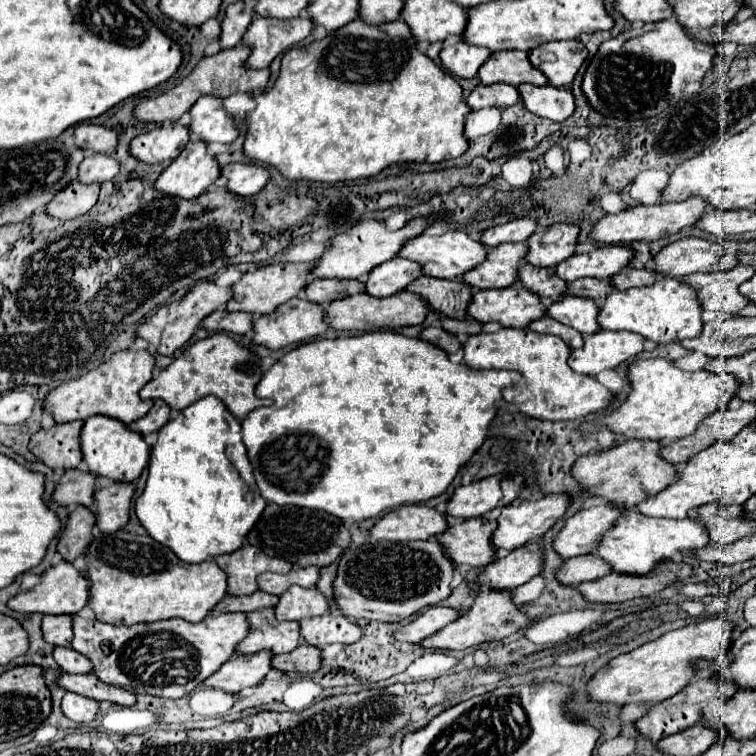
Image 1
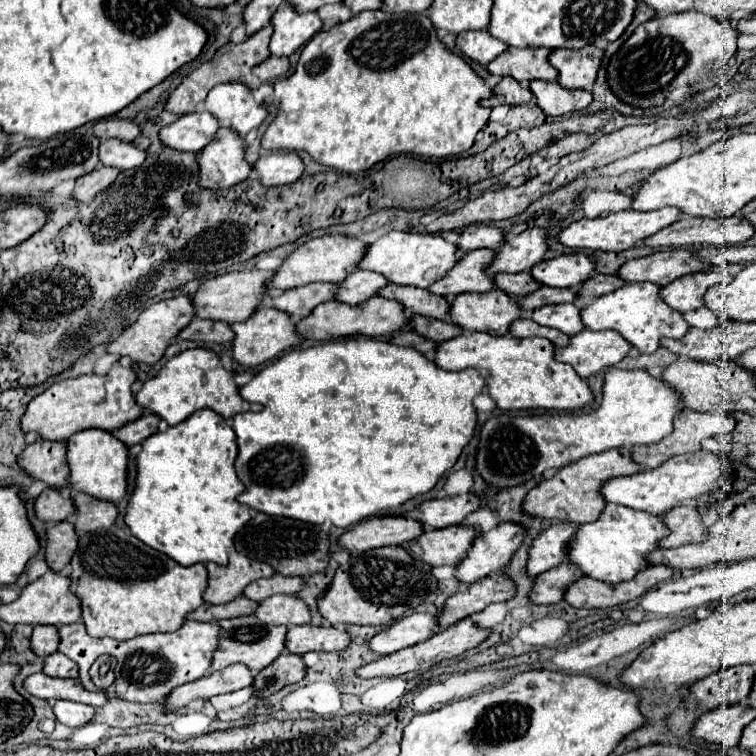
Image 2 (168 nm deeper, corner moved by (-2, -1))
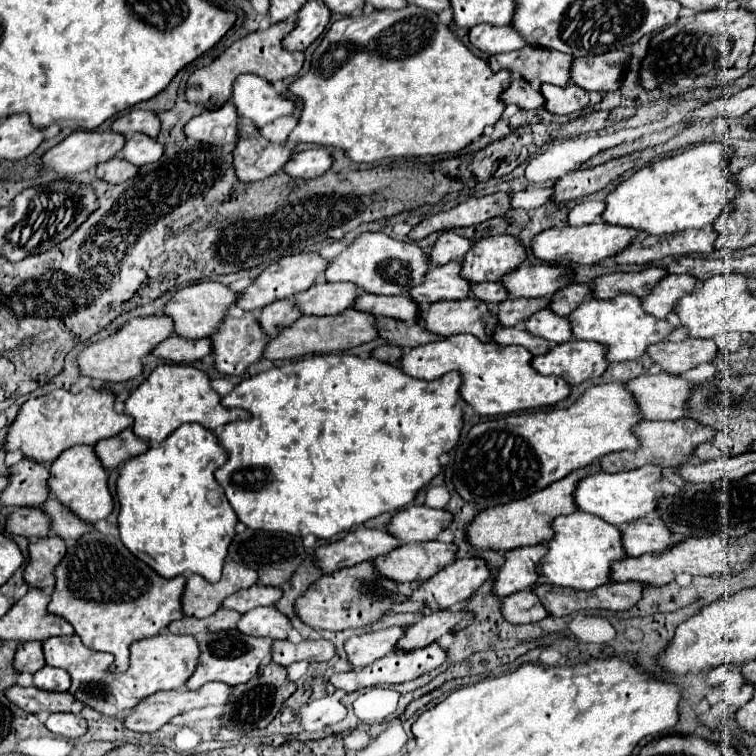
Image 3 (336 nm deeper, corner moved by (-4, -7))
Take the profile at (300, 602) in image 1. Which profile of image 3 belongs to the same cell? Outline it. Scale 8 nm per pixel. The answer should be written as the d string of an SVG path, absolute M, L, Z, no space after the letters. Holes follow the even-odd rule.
M255 607L239 619L237 629L247 635L285 639L291 629L291 619L281 611L275 611L275 607Z

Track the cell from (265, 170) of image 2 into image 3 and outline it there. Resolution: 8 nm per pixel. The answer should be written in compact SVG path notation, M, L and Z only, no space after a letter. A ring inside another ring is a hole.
M313 147L295 153L287 161L287 167L283 167L283 171L295 179L315 179L331 167L331 161L333 159L325 147Z

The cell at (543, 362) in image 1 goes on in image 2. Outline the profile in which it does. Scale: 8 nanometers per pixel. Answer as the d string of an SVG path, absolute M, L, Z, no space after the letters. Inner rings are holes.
M465 333L443 341L435 349L433 363L447 371L459 371L473 367L485 373L487 395L497 403L501 411L521 411L521 409L549 409L549 411L571 411L591 405L593 395L573 367L557 363L553 359L553 343L547 339L517 339L509 335L489 335L489 333Z

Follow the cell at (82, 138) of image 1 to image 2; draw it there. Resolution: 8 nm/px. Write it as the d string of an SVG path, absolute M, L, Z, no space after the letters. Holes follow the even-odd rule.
M107 117L95 123L93 127L95 135L99 139L109 139L109 137L119 137L119 139L129 139L135 141L141 135L141 127L133 119L121 119L121 117Z

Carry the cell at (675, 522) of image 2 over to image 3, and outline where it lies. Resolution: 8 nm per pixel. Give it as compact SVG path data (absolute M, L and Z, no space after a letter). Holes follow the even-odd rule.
M655 515L641 517L639 521L631 521L623 527L625 535L625 551L631 557L647 555L647 553L661 553L671 547L671 529L667 529L665 521Z

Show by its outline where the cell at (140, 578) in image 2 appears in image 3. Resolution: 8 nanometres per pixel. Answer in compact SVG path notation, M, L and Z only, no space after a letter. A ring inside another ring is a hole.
M99 531L85 533L67 549L67 555L55 569L55 577L57 585L49 611L65 617L87 647L113 653L121 673L127 671L129 647L135 641L159 635L171 621L183 617L181 597L183 583L187 583L185 577L159 577L159 573L143 565L133 553L127 553L127 547L113 535Z

